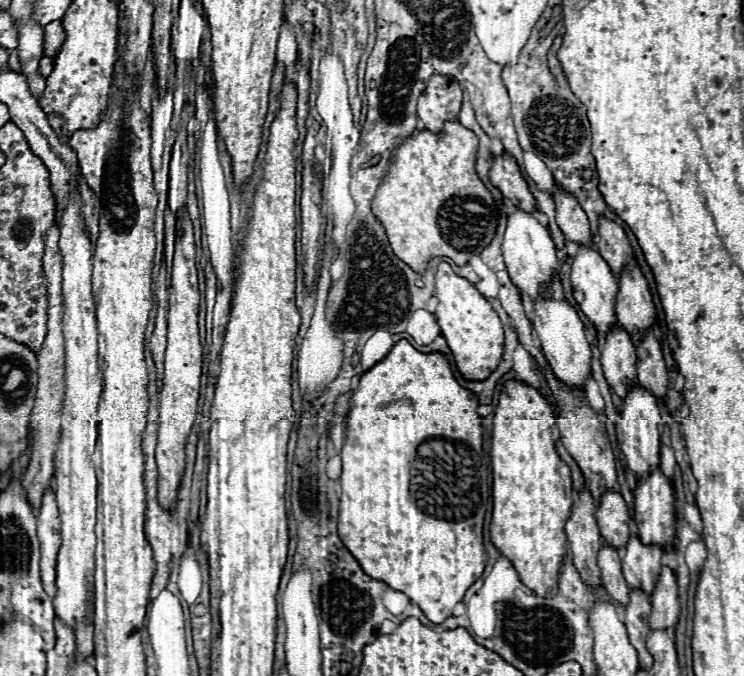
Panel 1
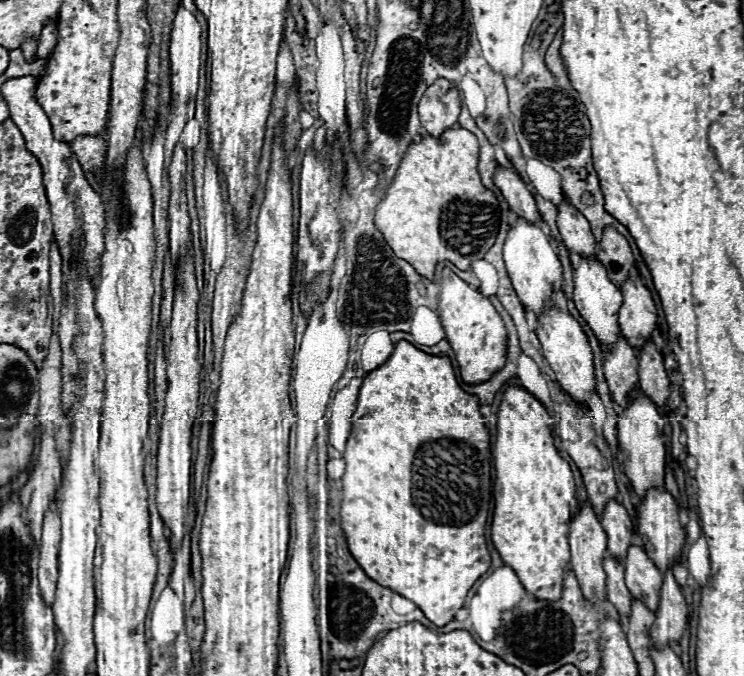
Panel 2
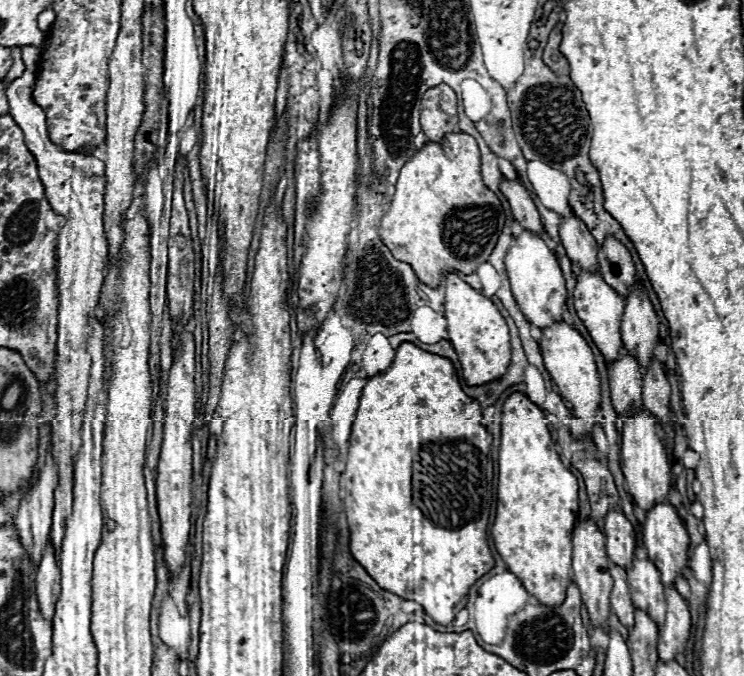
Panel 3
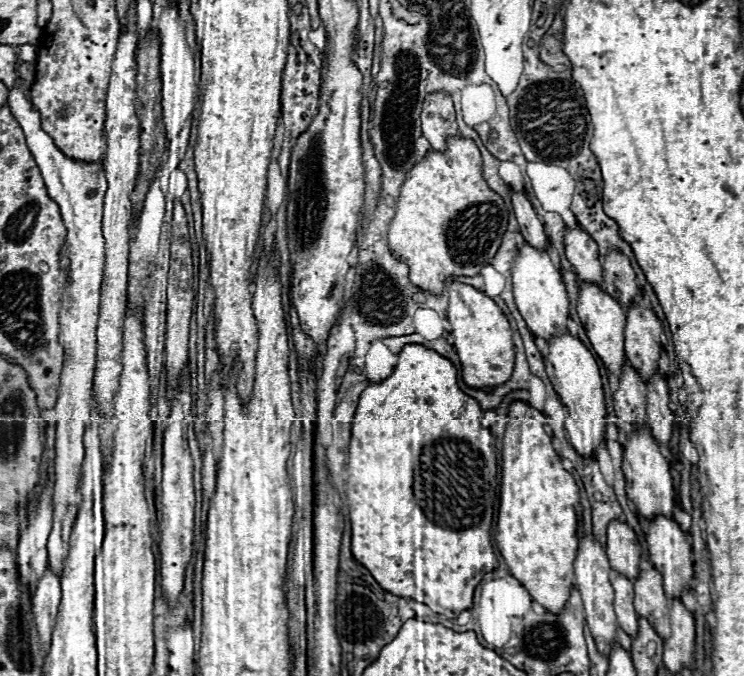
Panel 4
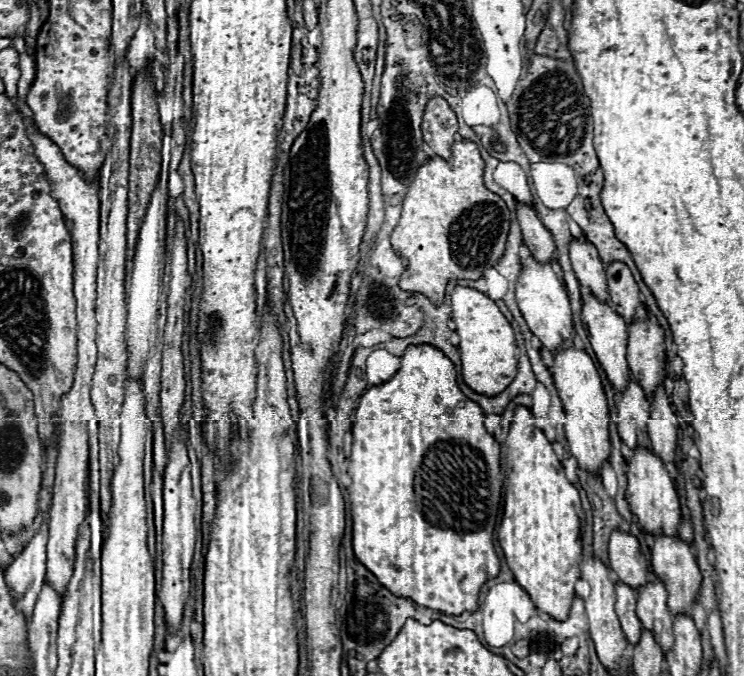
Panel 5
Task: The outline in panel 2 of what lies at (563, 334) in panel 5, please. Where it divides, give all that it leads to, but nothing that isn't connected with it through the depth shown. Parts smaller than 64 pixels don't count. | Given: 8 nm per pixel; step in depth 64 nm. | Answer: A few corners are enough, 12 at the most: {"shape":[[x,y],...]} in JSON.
{"shape":[[518,218],[504,262],[524,306],[556,304],[562,264],[540,226]]}

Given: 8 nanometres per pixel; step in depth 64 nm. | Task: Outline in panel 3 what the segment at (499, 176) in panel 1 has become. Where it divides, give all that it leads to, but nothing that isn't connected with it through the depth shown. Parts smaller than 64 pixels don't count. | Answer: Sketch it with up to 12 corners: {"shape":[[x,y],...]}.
{"shape":[[502,178],[500,190],[512,214],[542,234],[540,214],[520,180]]}

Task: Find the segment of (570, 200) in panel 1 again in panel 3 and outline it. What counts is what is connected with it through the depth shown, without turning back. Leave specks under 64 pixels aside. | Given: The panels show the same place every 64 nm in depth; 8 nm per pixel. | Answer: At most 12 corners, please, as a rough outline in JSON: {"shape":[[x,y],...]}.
{"shape":[[562,216],[560,240],[582,270],[598,270],[598,244],[578,216]]}

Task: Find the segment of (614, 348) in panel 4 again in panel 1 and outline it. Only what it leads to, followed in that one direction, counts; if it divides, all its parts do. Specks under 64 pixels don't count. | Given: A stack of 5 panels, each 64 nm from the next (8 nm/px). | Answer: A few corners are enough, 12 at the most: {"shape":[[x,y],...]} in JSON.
{"shape":[[578,244],[570,282],[586,318],[608,334],[618,280],[596,248]]}

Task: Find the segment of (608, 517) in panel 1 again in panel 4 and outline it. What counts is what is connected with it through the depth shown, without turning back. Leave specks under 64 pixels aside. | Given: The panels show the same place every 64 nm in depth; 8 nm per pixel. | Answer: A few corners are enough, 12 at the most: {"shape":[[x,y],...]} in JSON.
{"shape":[[610,520],[606,554],[616,572],[638,576],[640,546],[634,530]]}

